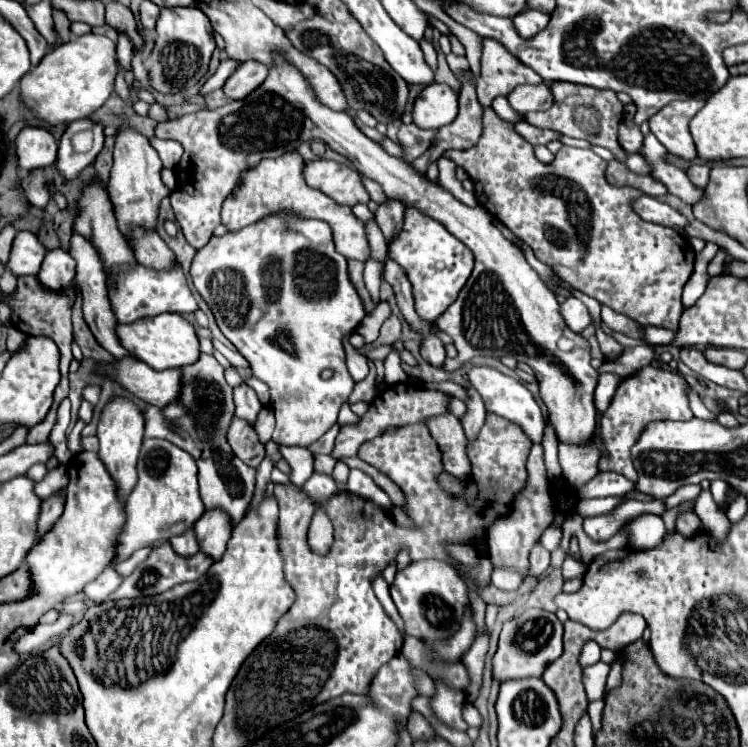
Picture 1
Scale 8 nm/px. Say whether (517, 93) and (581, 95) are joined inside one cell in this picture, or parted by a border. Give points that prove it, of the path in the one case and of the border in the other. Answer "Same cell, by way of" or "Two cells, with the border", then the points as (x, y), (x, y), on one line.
Two cells, with the border (523, 117), (530, 112), (544, 111), (552, 107), (554, 97), (552, 96), (551, 90), (548, 88), (547, 83)

